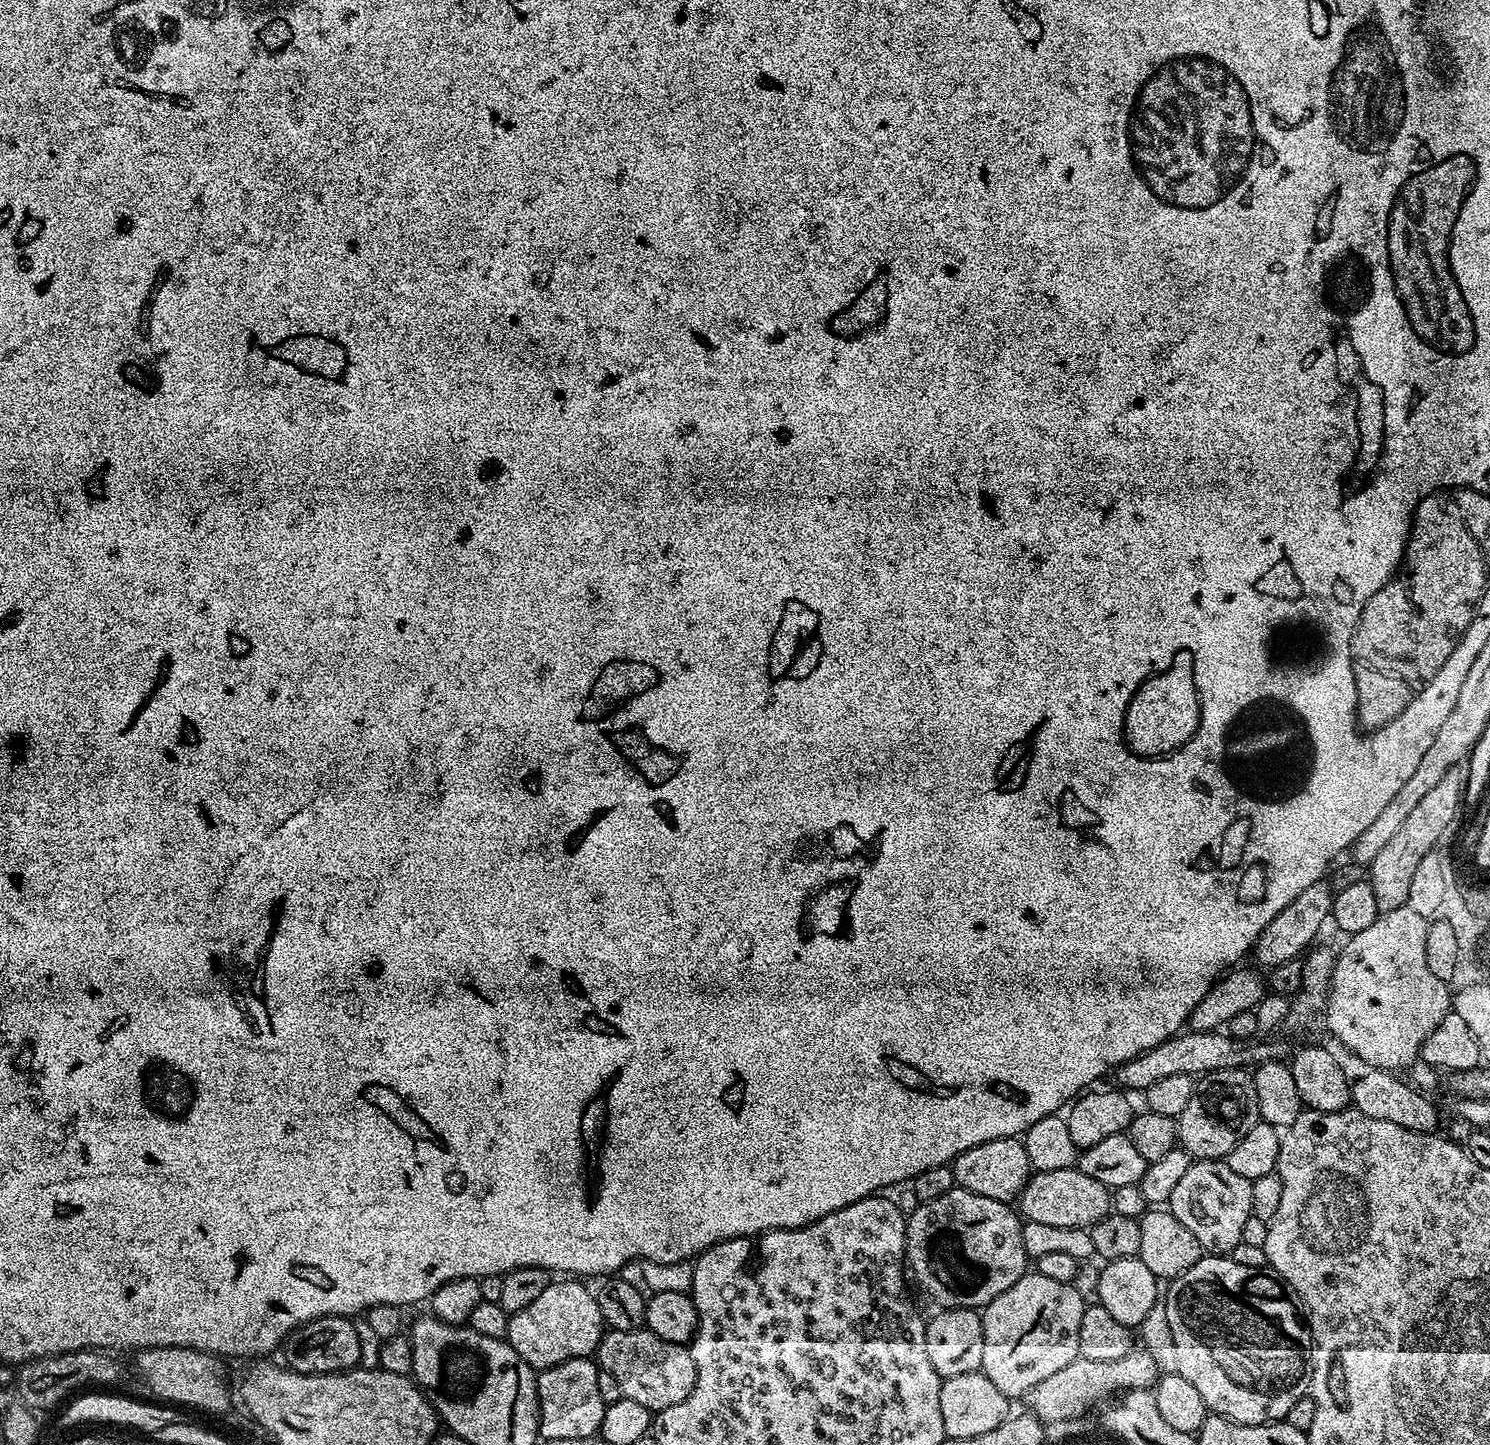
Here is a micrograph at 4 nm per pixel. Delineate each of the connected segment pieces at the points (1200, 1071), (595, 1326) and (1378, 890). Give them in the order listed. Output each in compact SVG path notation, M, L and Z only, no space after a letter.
M1184 1030L1173 1036L1172 1039L1142 1053L1141 1056L1135 1056L1130 1062L1120 1065L1114 1072L1117 1080L1115 1083L1124 1090L1129 1090L1128 1088L1146 1090L1154 1086L1154 1082L1160 1082L1162 1078L1170 1078L1170 1074L1186 1074L1193 1078L1200 1078L1205 1073L1220 1071L1223 1068L1265 1064L1268 1060L1278 1060L1285 1055L1283 1053L1284 1044L1280 1040L1268 1040L1265 1044L1256 1043L1235 1040L1224 1030L1210 1032Z
M560 1278L526 1310L511 1313L506 1337L514 1351L534 1370L553 1368L567 1360L591 1357L606 1331L596 1293L576 1278Z
M1450 774L1410 810L1406 822L1402 822L1394 833L1394 838L1378 853L1378 858L1367 865L1366 876L1372 885L1374 899L1377 900L1381 912L1398 910L1405 907L1410 898L1410 882L1414 879L1414 872L1418 870L1418 864L1424 855L1433 851L1436 839L1448 828L1448 823L1456 816L1456 807L1462 804L1462 784L1455 780L1455 775Z

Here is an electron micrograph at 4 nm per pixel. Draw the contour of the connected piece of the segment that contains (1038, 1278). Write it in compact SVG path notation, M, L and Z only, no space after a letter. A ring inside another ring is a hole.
M1029 1271L982 1309L980 1371L1004 1396L1027 1397L1034 1386L1079 1357L1078 1329L1082 1327L1085 1307L1082 1294L1078 1294L1072 1283L1053 1282L1041 1272Z

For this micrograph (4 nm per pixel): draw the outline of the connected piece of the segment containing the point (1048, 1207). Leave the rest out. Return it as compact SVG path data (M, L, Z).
M1079 1167L1066 1170L1046 1170L1028 1177L1026 1186L1018 1197L1018 1212L1027 1222L1043 1222L1050 1226L1070 1226L1071 1228L1091 1229L1102 1217L1110 1212L1110 1192L1102 1182L1094 1182L1087 1174L1082 1174Z

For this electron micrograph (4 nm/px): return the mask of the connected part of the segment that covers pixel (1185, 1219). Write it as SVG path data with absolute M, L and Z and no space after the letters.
M1197 1159L1186 1170L1178 1186L1170 1194L1167 1207L1198 1238L1201 1249L1208 1254L1230 1254L1234 1246L1238 1246L1242 1238L1242 1226L1246 1226L1246 1218L1252 1216L1250 1190L1252 1181L1242 1178L1242 1174L1234 1174L1223 1159Z

